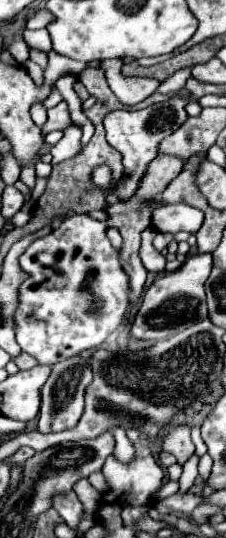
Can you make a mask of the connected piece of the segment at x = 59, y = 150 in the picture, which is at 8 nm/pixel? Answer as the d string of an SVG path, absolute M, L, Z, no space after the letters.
M70 124L66 130L64 130L64 138L58 142L58 144L54 144L52 146L52 150L50 150L50 154L52 154L52 166L56 166L56 164L60 164L60 162L64 162L64 160L70 160L70 158L74 158L74 156L78 156L80 152L82 152L82 130L80 130L80 126L76 126L76 124Z

